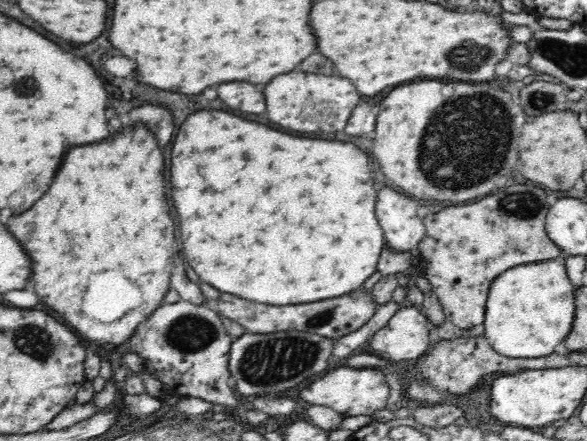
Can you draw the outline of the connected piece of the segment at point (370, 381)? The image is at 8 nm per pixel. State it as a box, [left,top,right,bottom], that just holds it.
[300,367,390,417]

